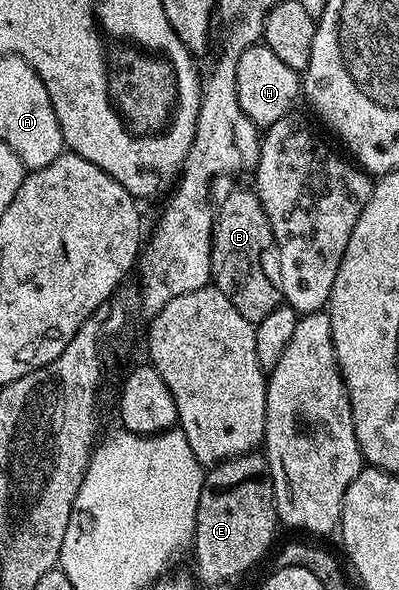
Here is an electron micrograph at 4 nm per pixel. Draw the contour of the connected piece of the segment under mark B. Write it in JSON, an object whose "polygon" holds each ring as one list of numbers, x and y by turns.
{"polygon":[[230,191,223,197,222,204,217,204,212,229,210,278,213,286,224,293,228,301,232,301,236,313,240,313,244,321,255,325,264,321,264,317,268,317,268,313,283,302,277,282,262,264,262,254,271,250,273,241,268,213,264,213,264,205,260,205,257,191]]}

